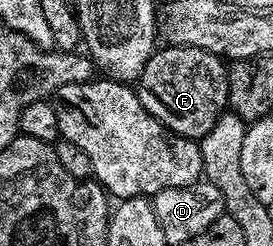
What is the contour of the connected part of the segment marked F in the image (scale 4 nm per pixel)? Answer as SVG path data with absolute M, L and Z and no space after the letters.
M161 46L146 61L138 80L142 105L172 135L201 140L228 107L225 60L201 47Z

